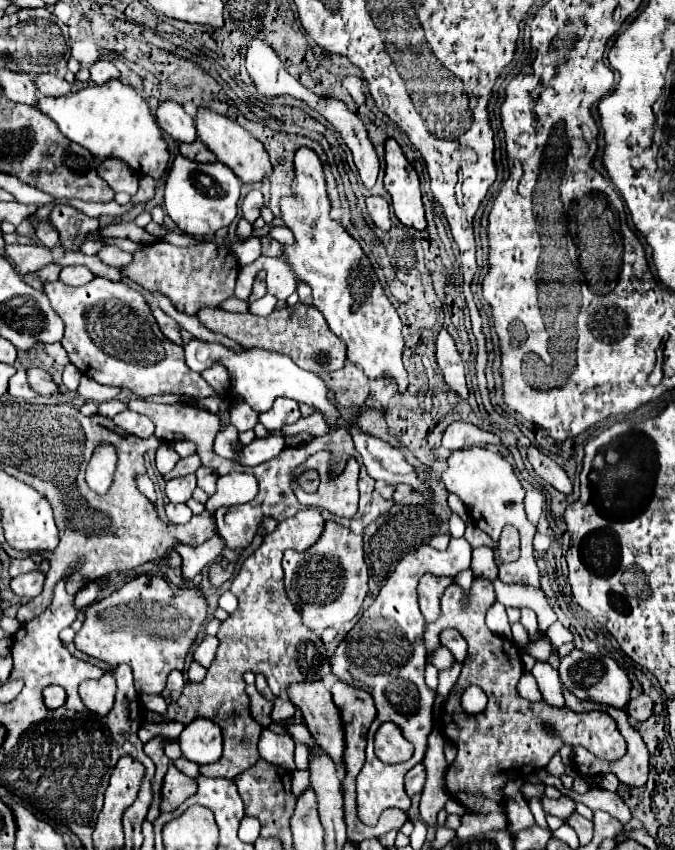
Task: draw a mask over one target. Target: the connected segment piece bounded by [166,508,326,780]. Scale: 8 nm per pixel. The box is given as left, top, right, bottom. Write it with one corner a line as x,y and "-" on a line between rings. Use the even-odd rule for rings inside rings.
308,508
280,522
274,532
264,536
262,546
240,564
240,570
232,580
230,590
238,598
238,608
234,614
230,614
228,620
220,624
220,630
216,634
220,642
218,652
212,666
208,668
204,682
188,682
182,696
168,706
166,720
182,724
190,724
194,718
202,716
210,718
220,726
220,714
228,714
228,728
222,728
224,754
218,762
206,768
200,766
202,776
234,780
260,758
256,746
261,735
260,728
263,727
252,718
248,710
244,672
256,672
266,676
268,686
274,688
274,694
282,694
282,688
286,688
286,684
320,678
318,672
322,662
326,660
326,656
320,652
322,640
302,624
298,610
286,598
282,582
282,552
286,548
306,550
310,544
314,544
314,540
318,540
322,528
322,514

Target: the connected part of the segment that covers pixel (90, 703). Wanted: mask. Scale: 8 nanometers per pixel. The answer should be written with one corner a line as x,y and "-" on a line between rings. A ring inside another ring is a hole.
107,673
98,680
84,680
80,684
80,696
92,712
106,714
114,702
114,687
114,677

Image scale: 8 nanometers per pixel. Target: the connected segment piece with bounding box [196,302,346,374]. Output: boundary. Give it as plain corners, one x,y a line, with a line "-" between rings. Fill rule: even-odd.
294,304
294,306
278,306
270,316
250,316
250,314
230,314
220,308
202,308
196,312
202,326
212,332
220,332
234,342
246,348
266,348
278,354
286,354
298,364
302,370
308,372
334,372
340,370
346,362
346,346
338,336
334,336
322,316
322,312
312,304

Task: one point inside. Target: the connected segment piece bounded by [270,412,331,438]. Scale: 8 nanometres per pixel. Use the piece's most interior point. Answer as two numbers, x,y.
314,424

